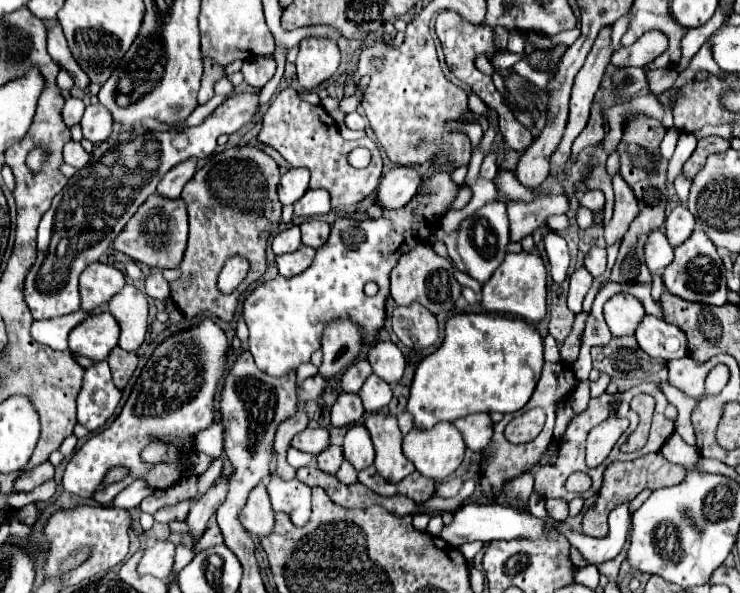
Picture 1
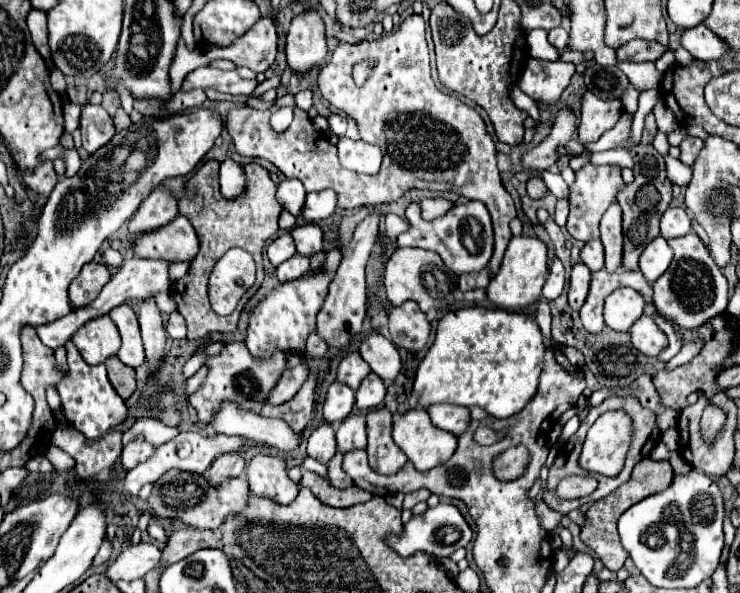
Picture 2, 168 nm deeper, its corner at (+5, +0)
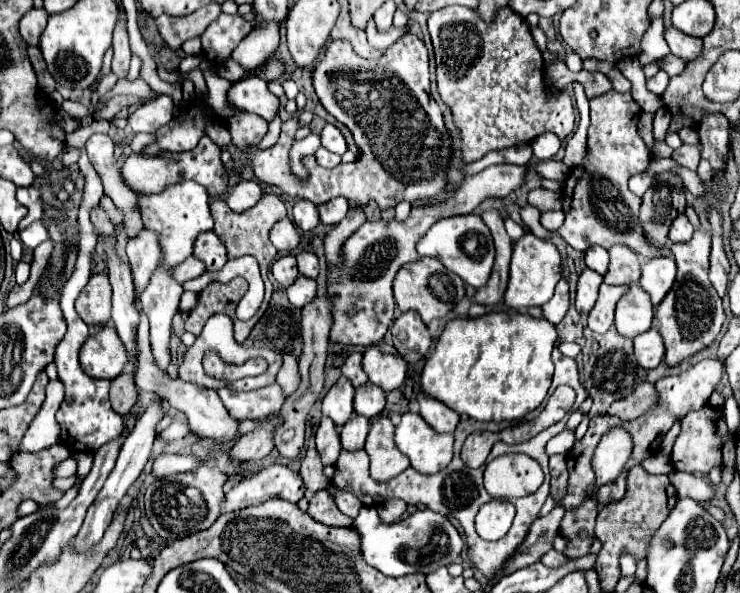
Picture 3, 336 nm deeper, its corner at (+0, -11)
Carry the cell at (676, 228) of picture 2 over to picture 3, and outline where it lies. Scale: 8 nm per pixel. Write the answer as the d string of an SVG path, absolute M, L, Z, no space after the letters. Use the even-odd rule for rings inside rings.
M678 215L670 227L670 241L672 243L684 243L684 241L692 239L692 235L694 235L694 229L692 229L688 217Z

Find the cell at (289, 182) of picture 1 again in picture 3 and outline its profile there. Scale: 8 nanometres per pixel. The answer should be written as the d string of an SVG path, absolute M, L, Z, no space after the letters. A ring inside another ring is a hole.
M298 199L294 203L294 209L292 209L292 219L294 219L294 225L302 231L310 231L318 225L318 207L310 201L304 201L304 199Z

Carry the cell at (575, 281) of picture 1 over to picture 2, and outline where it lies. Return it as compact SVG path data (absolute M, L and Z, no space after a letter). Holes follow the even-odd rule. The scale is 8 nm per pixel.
M577 262L571 270L569 280L569 306L573 310L579 310L583 306L589 292L589 282L591 282L591 270L583 262Z

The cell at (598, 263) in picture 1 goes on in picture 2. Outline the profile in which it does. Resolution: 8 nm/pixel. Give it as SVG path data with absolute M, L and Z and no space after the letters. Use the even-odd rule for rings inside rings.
M589 240L581 250L581 260L587 264L591 272L597 272L603 268L603 244L601 240Z

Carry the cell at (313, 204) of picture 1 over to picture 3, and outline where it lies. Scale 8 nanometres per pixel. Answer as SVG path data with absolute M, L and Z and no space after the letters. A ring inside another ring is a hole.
M336 197L336 199L332 199L332 201L328 201L328 203L324 203L324 205L318 207L320 223L324 223L324 225L336 225L336 223L340 223L346 217L348 209L350 209L348 201L344 197Z

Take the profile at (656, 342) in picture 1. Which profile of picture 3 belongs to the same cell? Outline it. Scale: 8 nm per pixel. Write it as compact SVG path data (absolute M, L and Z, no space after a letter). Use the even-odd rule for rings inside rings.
M652 327L646 333L640 333L634 337L634 355L638 363L646 369L654 369L664 359L664 341L660 339L660 333Z

